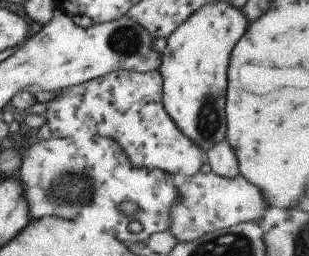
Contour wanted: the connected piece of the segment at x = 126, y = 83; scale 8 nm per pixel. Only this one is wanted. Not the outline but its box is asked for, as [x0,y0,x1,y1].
[33,70,205,180]

